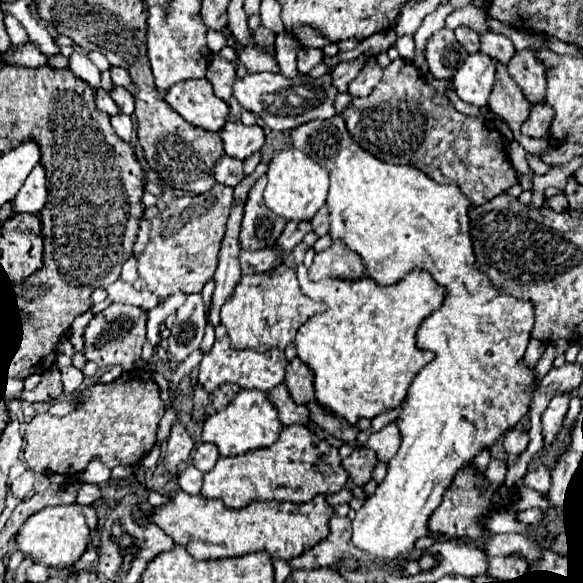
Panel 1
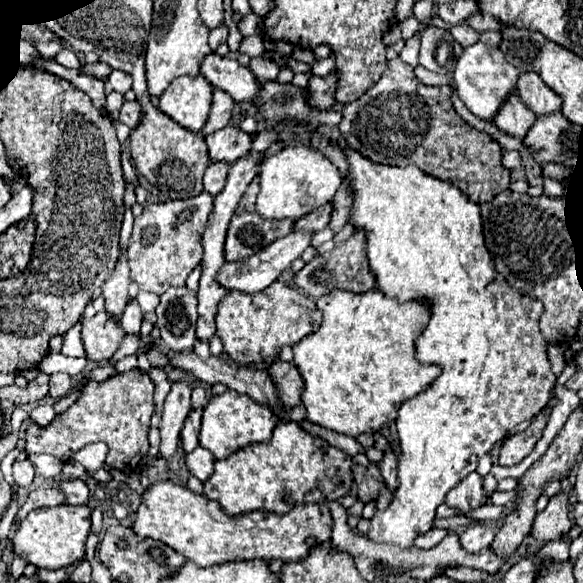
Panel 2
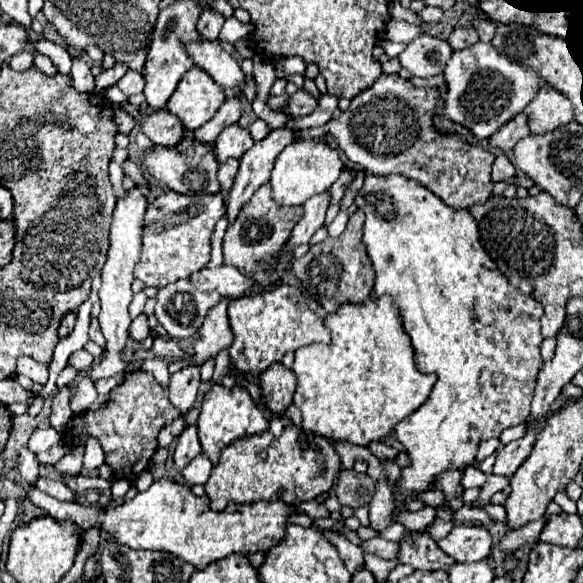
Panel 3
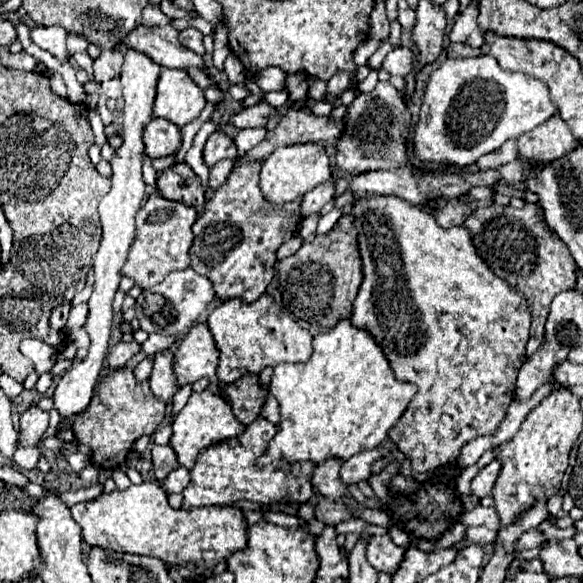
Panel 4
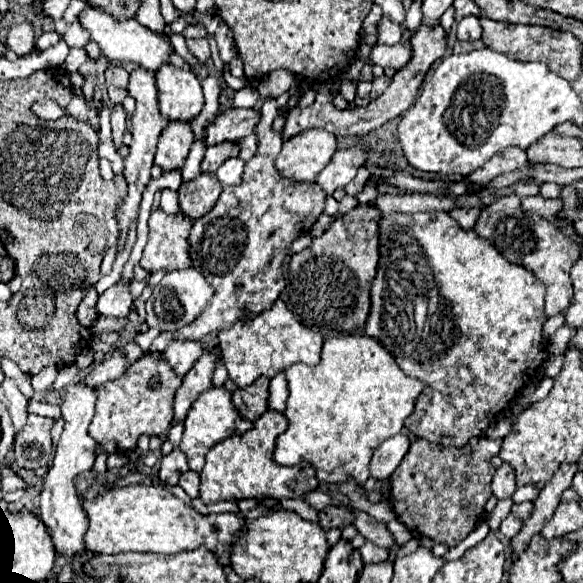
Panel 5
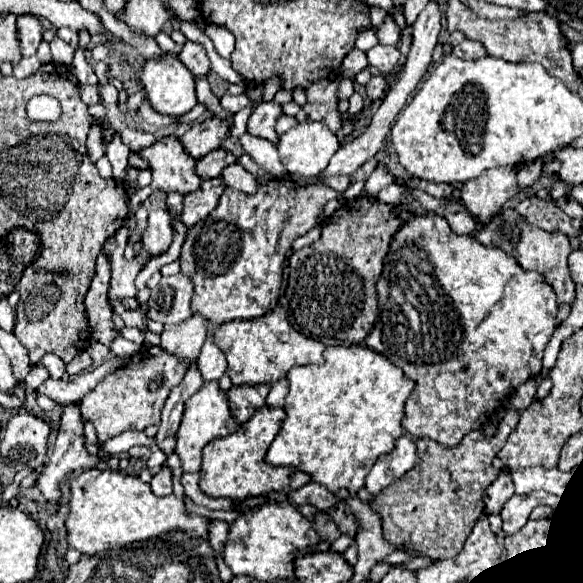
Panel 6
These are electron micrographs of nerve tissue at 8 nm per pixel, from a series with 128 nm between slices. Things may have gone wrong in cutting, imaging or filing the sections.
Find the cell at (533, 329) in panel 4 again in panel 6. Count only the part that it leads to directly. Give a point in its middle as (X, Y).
(534, 249)

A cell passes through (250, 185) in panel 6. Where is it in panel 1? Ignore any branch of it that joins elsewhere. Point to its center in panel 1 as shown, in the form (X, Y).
(230, 172)

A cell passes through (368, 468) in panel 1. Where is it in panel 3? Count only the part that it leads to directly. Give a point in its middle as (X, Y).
(355, 490)

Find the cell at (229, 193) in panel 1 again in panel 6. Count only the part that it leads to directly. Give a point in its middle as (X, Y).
(158, 238)

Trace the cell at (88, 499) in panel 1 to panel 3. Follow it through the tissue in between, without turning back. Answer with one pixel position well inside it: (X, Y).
(57, 489)

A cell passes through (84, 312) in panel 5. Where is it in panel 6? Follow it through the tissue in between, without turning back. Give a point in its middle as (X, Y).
(100, 314)

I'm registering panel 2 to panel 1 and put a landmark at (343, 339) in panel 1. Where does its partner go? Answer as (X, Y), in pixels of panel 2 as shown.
(345, 338)

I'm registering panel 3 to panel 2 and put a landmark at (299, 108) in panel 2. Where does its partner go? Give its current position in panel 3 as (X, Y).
(300, 108)

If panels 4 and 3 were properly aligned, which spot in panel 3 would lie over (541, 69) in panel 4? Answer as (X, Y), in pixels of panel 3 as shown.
(548, 57)

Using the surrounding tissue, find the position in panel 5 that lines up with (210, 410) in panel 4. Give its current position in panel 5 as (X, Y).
(226, 408)

